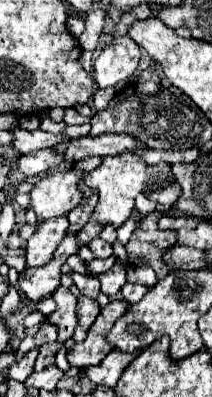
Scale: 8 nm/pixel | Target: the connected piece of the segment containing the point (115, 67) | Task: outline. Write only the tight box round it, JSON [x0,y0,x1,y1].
[93,36,141,88]

